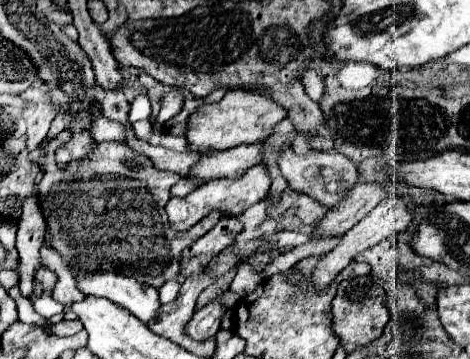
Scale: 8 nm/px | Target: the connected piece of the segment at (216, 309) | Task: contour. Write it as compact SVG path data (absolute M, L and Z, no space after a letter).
M214 299L212 303L208 303L208 305L194 311L194 315L185 327L185 332L194 341L212 339L220 329L222 315L224 315L224 309L220 307L218 299Z

